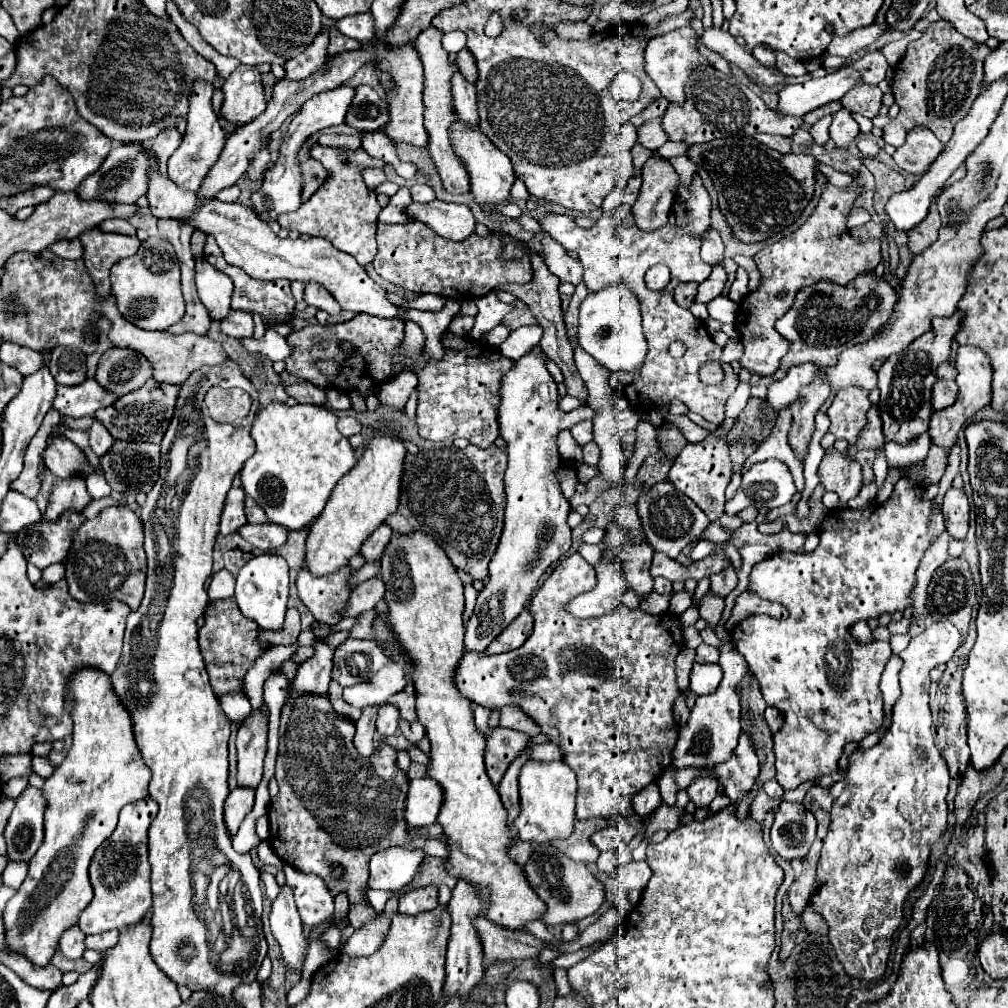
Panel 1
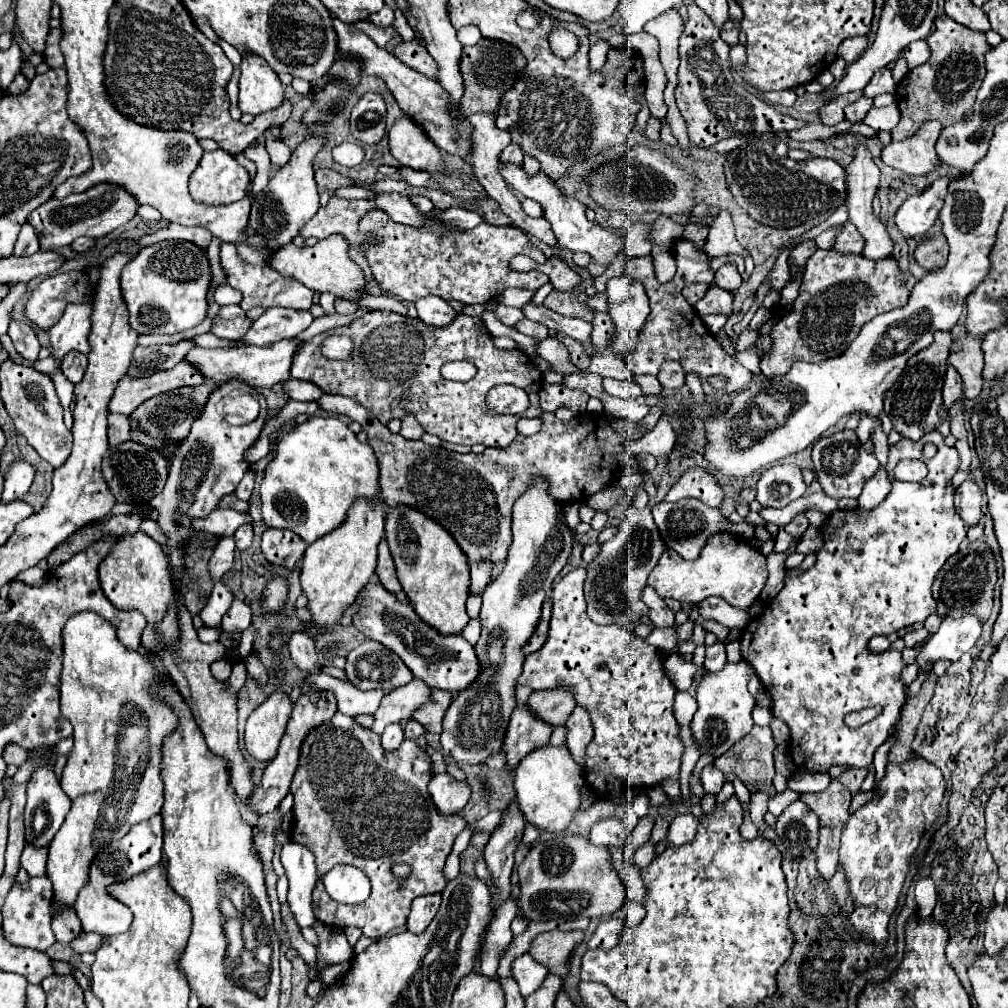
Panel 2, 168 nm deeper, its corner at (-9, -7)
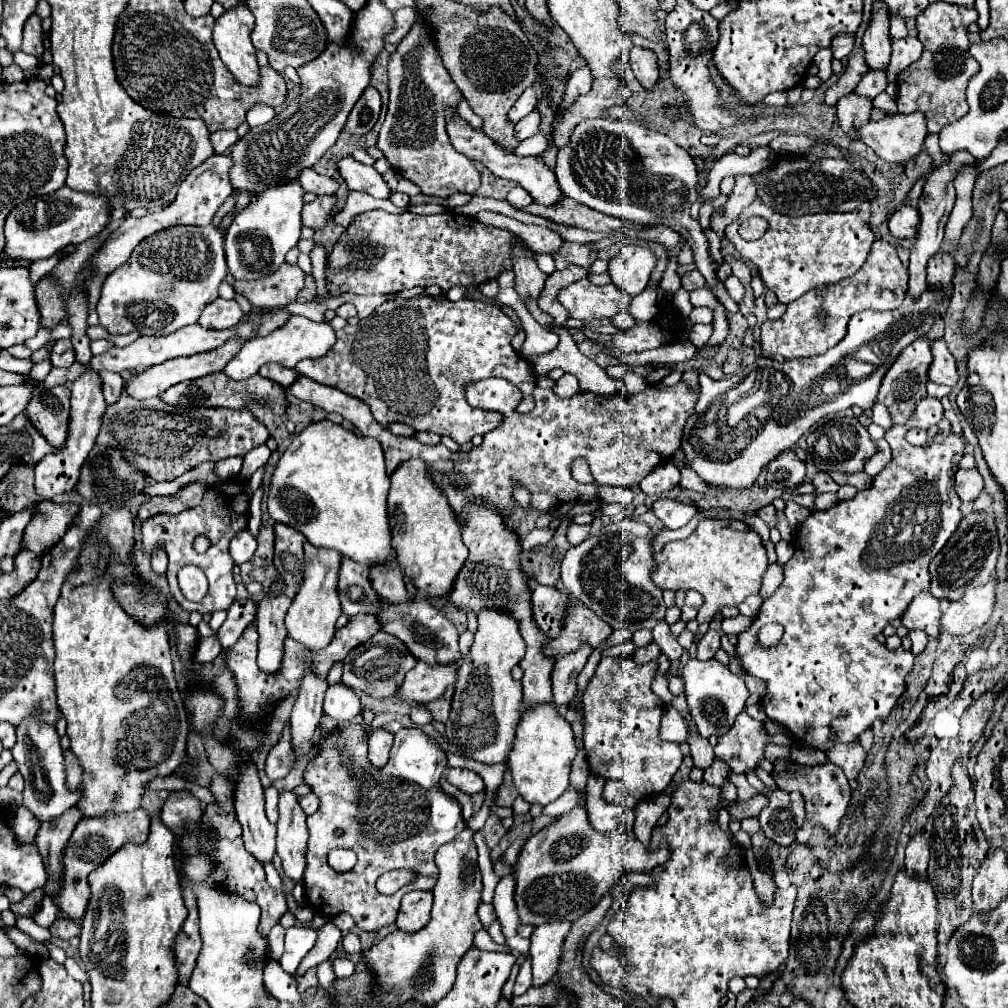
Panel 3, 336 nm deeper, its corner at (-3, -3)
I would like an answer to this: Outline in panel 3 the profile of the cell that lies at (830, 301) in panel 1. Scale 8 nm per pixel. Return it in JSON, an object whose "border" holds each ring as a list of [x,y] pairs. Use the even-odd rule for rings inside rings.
{"border":[[[877,240],[871,248],[869,258],[865,260],[865,264],[861,266],[861,272],[857,272],[857,276],[851,276],[849,280],[841,280],[837,284],[829,284],[825,290],[809,290],[805,296],[793,300],[793,304],[787,306],[785,314],[777,320],[765,320],[761,324],[761,352],[767,358],[769,354],[777,354],[783,358],[807,358],[807,356],[819,356],[823,352],[827,352],[829,348],[837,346],[845,334],[847,334],[847,322],[853,314],[871,308],[871,310],[895,310],[901,306],[905,292],[907,292],[907,268],[903,268],[895,246]]]}

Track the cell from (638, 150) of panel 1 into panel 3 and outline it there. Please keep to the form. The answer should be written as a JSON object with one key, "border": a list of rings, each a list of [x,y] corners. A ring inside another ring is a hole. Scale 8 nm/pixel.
{"border":[[[633,46],[629,56],[631,56],[631,70],[633,70],[633,74],[637,76],[641,86],[651,90],[653,84],[657,82],[657,78],[659,78],[657,54],[653,50],[649,50],[649,48]]]}

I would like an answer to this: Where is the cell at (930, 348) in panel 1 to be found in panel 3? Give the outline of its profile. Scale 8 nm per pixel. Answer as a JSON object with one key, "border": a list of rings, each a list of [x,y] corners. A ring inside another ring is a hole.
{"border":[[[917,338],[913,344],[909,344],[899,354],[895,364],[883,376],[883,382],[881,382],[881,388],[877,394],[877,402],[885,404],[889,408],[895,424],[905,424],[909,420],[909,416],[913,416],[913,408],[917,406],[917,402],[925,398],[927,370],[929,370],[931,358],[933,358],[931,356],[931,342],[927,338]]]}

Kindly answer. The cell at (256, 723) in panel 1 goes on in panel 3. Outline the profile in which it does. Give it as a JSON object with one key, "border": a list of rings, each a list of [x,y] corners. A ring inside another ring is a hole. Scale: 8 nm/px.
{"border":[[[269,592],[259,602],[257,620],[255,620],[259,636],[261,636],[257,664],[267,674],[277,672],[277,668],[281,666],[283,640],[287,636],[285,614],[287,614],[291,602],[293,602],[293,598],[289,598],[287,594],[271,596]]]}

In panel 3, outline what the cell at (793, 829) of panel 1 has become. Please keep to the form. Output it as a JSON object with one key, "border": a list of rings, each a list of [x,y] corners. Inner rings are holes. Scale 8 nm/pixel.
{"border":[[[757,776],[749,780],[761,794],[767,796],[769,804],[759,812],[759,824],[765,836],[779,844],[791,846],[795,842],[795,832],[801,828],[805,818],[805,802],[799,792],[785,790],[769,790]]]}

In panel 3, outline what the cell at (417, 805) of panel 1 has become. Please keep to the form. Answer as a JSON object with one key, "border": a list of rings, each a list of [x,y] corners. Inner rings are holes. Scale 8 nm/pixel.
{"border":[[[449,768],[445,772],[445,778],[457,786],[459,790],[467,792],[467,794],[477,794],[477,792],[483,792],[485,790],[485,784],[481,780],[481,776],[473,770],[467,770],[467,768]]]}

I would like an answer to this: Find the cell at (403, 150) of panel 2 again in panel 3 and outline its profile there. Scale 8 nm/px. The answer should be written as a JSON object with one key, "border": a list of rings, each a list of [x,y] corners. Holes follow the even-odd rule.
{"border":[[[419,18],[399,46],[385,43],[384,48],[393,53],[387,64],[389,110],[375,146],[385,154],[391,168],[417,184],[425,196],[445,198],[455,192],[473,194],[481,184],[481,174],[465,154],[453,148],[445,130],[445,112],[451,110],[457,114],[457,102],[463,98],[463,92],[443,66],[433,32],[435,30]]]}

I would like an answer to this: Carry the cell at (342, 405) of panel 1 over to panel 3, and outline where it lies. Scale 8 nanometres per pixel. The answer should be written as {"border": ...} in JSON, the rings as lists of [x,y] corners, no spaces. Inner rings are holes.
{"border":[[[235,456],[235,458],[226,458],[216,462],[215,473],[223,480],[230,480],[236,478],[241,472],[243,466],[243,458]]]}

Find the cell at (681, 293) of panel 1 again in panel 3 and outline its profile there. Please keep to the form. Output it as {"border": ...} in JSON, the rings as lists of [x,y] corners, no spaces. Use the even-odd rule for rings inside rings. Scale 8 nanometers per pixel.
{"border":[[[689,270],[687,274],[681,276],[681,286],[691,292],[691,290],[697,290],[701,286],[705,286],[705,280],[701,280],[701,274],[697,270]]]}

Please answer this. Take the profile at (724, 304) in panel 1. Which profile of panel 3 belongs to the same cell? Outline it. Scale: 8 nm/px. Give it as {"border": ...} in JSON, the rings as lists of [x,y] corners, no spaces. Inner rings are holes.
{"border":[[[701,306],[701,308],[693,308],[689,318],[693,324],[709,324],[713,322],[713,312],[707,306]]]}

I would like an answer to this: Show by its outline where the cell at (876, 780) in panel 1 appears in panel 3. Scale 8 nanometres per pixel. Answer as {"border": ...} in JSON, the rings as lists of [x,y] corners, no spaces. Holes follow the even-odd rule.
{"border":[[[995,574],[989,578],[987,584],[969,588],[969,592],[961,600],[951,602],[947,612],[941,616],[941,628],[951,636],[959,636],[969,634],[977,626],[983,626],[991,618],[991,610],[995,604],[995,588]]]}

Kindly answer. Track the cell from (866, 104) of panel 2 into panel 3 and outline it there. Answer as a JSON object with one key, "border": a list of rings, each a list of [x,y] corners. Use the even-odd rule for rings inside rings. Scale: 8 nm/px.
{"border":[[[869,70],[865,74],[865,78],[861,80],[861,84],[855,88],[855,92],[861,92],[861,96],[869,96],[875,98],[877,94],[881,94],[887,88],[887,70]]]}

